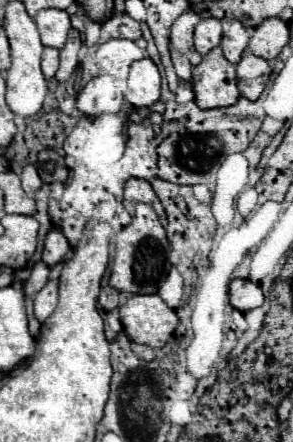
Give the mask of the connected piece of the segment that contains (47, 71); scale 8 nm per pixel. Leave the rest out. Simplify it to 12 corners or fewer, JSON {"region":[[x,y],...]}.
{"region":[[58,49],[42,53],[42,73],[52,79],[58,71]]}

